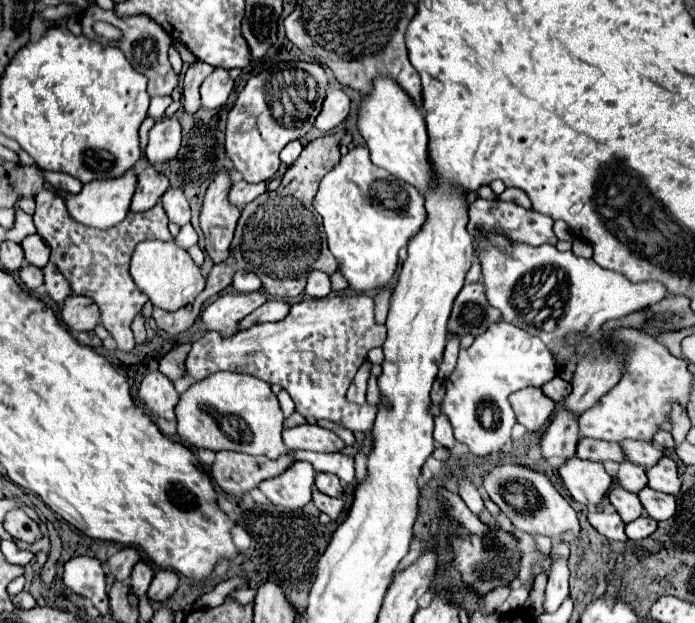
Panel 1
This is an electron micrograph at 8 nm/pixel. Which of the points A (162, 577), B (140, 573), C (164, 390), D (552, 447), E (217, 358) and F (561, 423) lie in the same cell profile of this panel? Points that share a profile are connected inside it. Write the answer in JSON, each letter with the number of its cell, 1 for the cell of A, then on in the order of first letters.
{"A":1,"B":2,"C":3,"D":4,"E":5,"F":4}

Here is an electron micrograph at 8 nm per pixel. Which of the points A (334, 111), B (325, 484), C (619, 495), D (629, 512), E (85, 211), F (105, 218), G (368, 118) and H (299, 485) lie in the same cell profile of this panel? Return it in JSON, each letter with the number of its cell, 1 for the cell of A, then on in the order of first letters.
{"A":1,"B":2,"C":3,"D":3,"E":4,"F":4,"G":5,"H":6}

